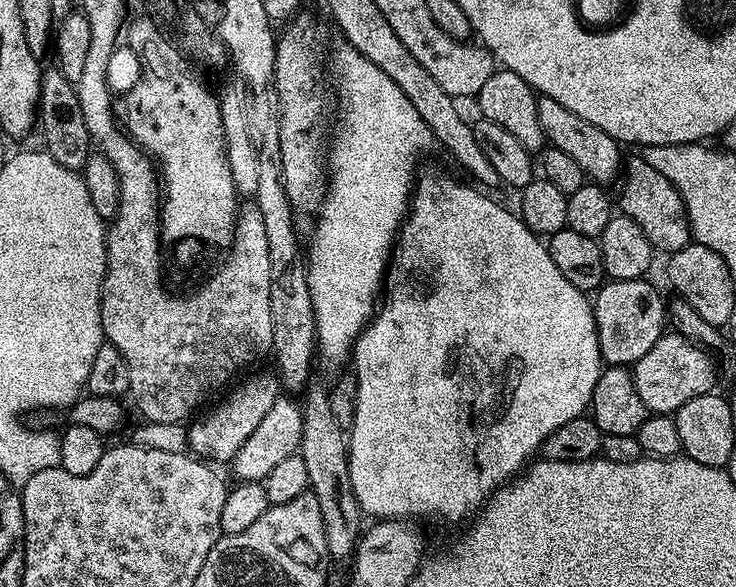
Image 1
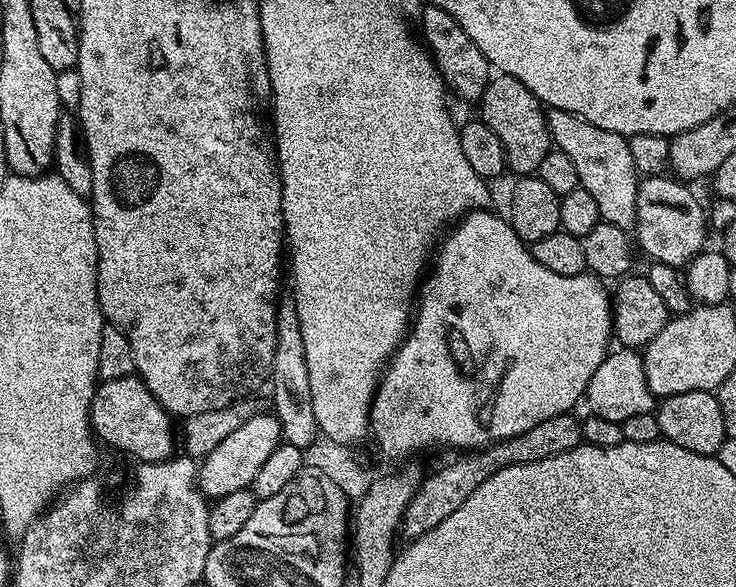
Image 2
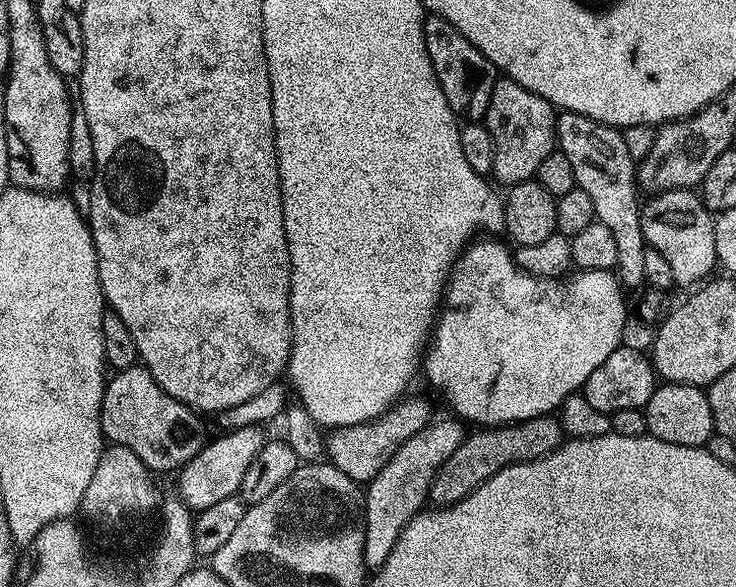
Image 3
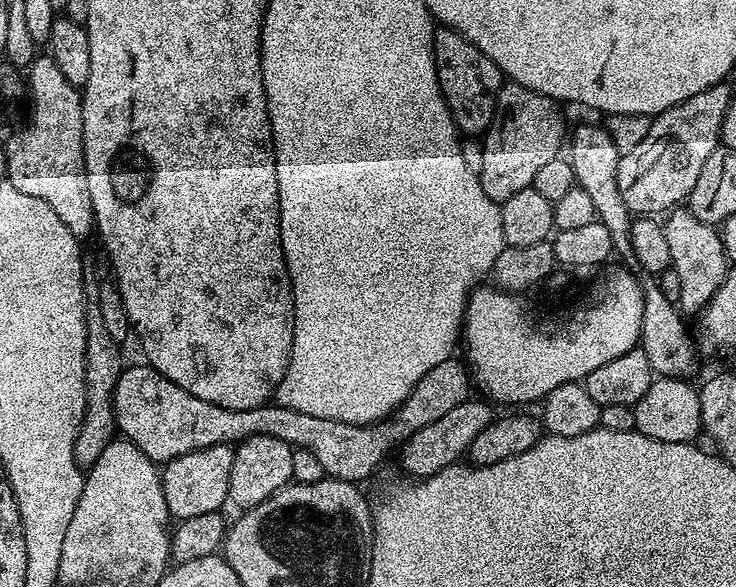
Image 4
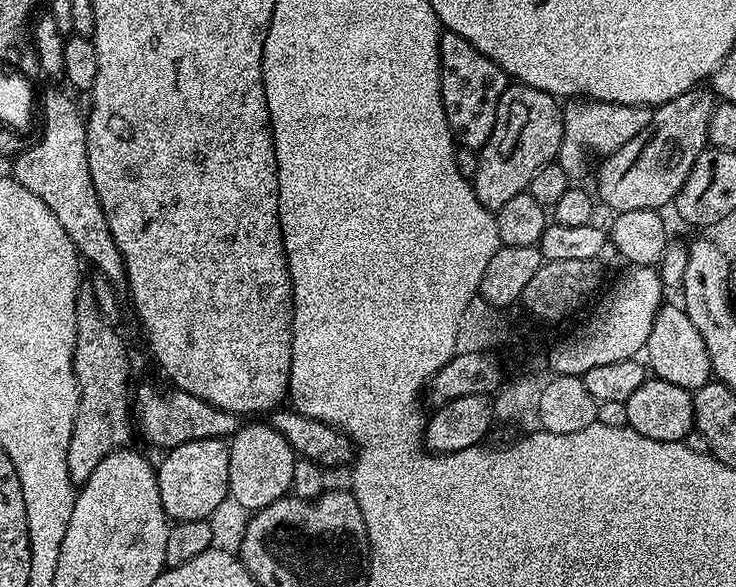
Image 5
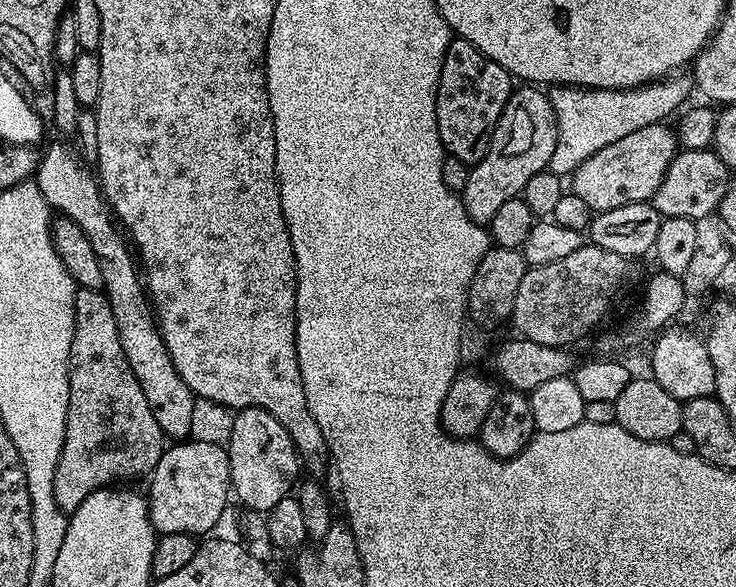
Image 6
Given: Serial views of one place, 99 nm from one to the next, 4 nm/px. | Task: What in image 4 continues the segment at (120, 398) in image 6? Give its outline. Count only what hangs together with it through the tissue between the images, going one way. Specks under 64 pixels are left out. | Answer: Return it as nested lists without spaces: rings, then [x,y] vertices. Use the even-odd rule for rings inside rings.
[[[89,311],[87,318],[88,333],[86,334],[86,354],[84,355],[84,377],[86,378],[88,397],[86,398],[84,417],[74,442],[74,458],[76,465],[82,470],[87,470],[94,462],[98,462],[102,450],[106,450],[106,446],[117,435],[118,429],[112,409],[112,395],[122,371],[122,363],[120,364],[121,345],[114,338],[110,338],[99,312]]]

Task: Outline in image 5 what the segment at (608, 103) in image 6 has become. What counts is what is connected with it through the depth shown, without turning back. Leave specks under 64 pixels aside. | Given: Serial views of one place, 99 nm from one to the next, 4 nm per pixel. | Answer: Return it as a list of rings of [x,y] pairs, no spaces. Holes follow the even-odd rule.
[[[601,100],[591,102],[568,102],[563,105],[564,137],[558,162],[569,178],[576,178],[584,172],[584,152],[597,152],[600,158],[618,151],[630,138],[634,138],[652,122],[653,109],[648,106],[626,106],[607,104]]]

